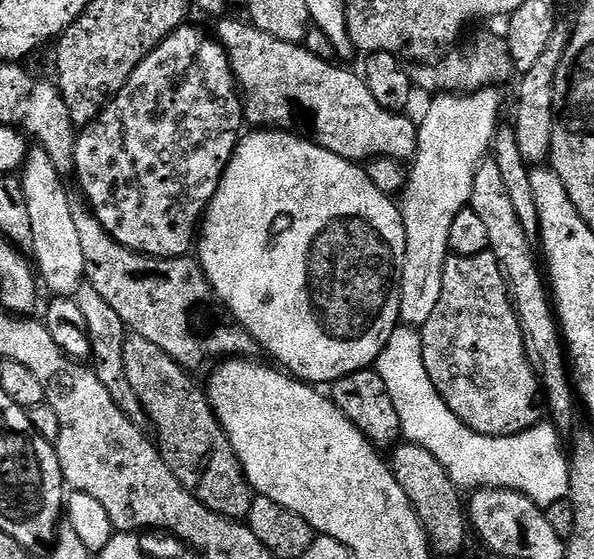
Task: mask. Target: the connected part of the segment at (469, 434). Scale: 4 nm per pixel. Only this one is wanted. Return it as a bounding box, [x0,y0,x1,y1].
[374,325,568,509]

